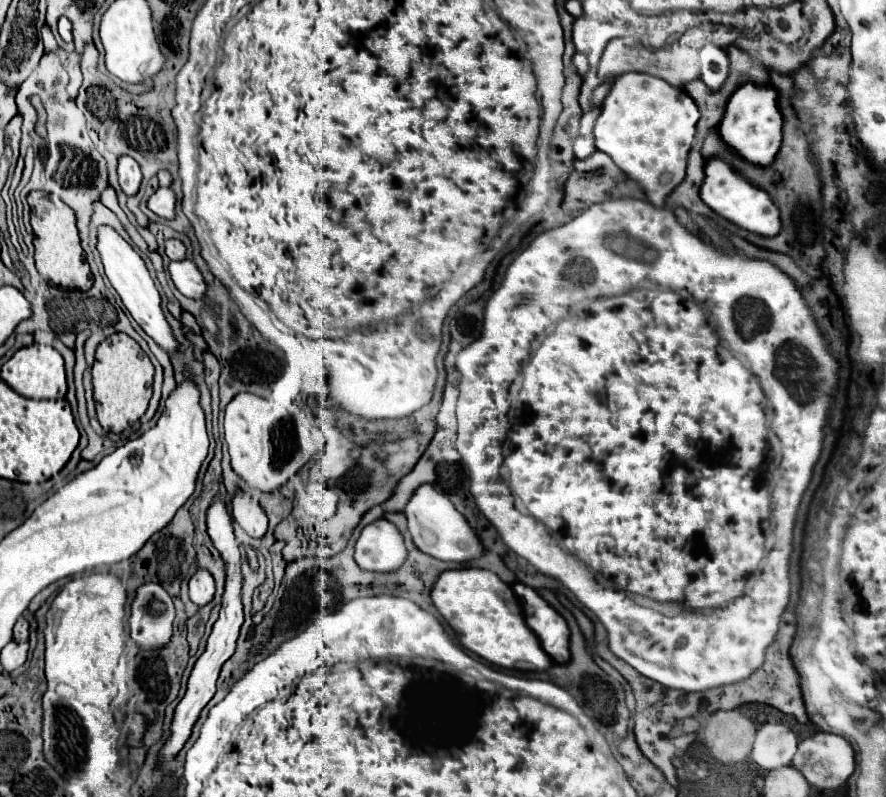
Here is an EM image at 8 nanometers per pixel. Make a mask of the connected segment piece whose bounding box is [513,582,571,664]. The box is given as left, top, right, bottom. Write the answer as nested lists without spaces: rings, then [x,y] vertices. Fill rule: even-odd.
[[[515,582],[513,592],[523,608],[527,626],[537,634],[543,650],[557,664],[569,662],[569,628],[567,622],[529,586]]]

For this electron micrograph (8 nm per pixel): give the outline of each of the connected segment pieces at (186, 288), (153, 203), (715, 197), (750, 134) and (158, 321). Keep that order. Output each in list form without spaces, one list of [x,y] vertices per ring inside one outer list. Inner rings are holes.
[[[191,260],[171,262],[169,264],[169,274],[171,274],[177,290],[183,296],[203,300],[203,296],[207,292],[207,282],[205,282],[203,274],[199,272],[199,268],[195,266],[195,262],[191,262]]]
[[[161,170],[161,186],[159,190],[151,196],[149,200],[149,208],[161,216],[161,218],[167,218],[167,220],[173,220],[175,218],[175,204],[177,204],[177,198],[175,198],[175,192],[171,190],[171,174],[167,170]]]
[[[709,158],[705,162],[705,180],[701,186],[701,198],[703,202],[713,208],[723,218],[735,222],[737,226],[761,234],[761,236],[773,236],[777,230],[781,230],[779,210],[769,198],[769,194],[757,186],[753,186],[745,176],[741,176],[735,168],[731,168],[721,158]]]
[[[753,82],[743,84],[729,100],[725,116],[719,124],[721,138],[733,146],[733,150],[751,164],[769,166],[781,146],[783,114],[777,104],[777,90],[773,86],[757,86]]]
[[[101,226],[99,228],[99,242],[97,242],[97,250],[101,254],[103,266],[105,266],[105,274],[109,278],[109,282],[113,284],[113,288],[119,292],[123,304],[127,306],[127,310],[131,312],[133,320],[143,328],[143,332],[147,336],[151,336],[169,356],[179,352],[179,342],[173,336],[173,330],[163,314],[161,308],[161,294],[143,262],[143,258],[131,248],[129,242],[125,242],[113,228],[109,226]]]

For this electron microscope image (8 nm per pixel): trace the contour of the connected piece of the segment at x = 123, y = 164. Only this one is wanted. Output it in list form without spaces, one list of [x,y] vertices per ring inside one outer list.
[[[121,156],[117,172],[119,172],[119,184],[121,184],[123,192],[127,196],[135,196],[139,192],[141,178],[143,178],[139,164],[133,158],[129,158],[129,156]]]

